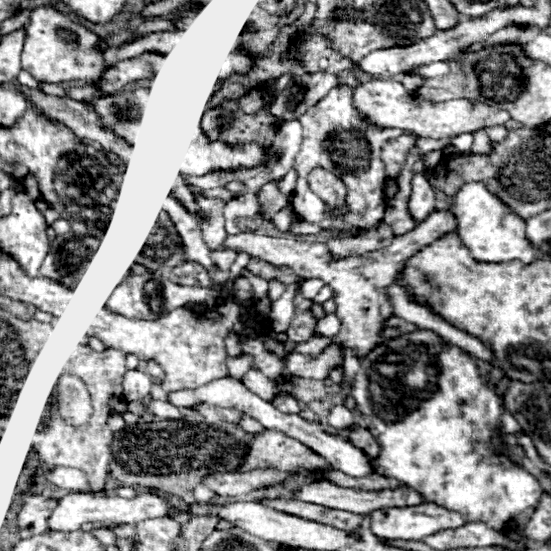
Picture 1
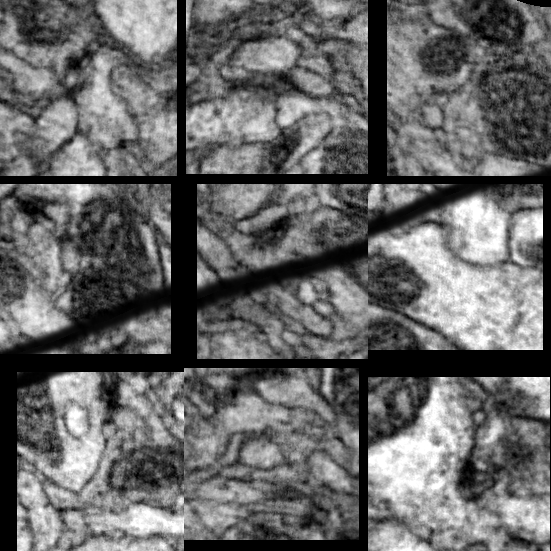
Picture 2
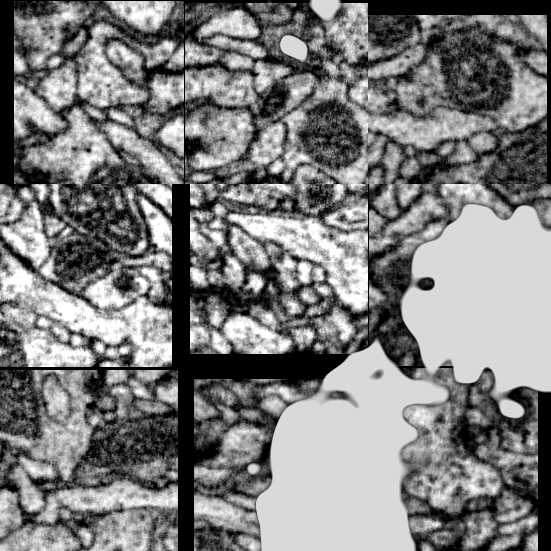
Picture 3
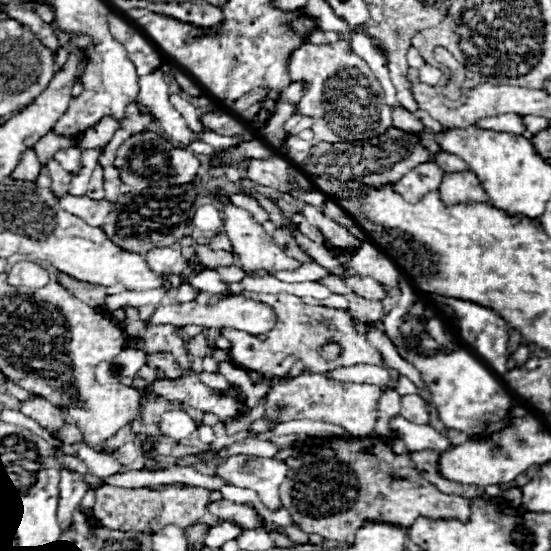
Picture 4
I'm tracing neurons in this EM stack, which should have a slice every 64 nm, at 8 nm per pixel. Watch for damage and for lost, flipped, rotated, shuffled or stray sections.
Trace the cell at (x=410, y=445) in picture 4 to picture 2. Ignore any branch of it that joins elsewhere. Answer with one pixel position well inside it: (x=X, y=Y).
(x=324, y=468)

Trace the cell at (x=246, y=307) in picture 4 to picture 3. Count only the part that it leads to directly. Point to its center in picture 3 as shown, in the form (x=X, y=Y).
(x=249, y=340)

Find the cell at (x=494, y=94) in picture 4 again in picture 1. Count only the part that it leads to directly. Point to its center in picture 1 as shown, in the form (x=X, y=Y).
(x=387, y=103)

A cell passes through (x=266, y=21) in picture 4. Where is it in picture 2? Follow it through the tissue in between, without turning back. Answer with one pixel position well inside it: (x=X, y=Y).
(x=249, y=115)

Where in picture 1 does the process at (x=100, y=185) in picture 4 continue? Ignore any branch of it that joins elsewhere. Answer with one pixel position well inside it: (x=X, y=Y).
(x=23, y=235)

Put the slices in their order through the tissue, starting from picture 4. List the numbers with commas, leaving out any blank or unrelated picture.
4, 2, 3, 1

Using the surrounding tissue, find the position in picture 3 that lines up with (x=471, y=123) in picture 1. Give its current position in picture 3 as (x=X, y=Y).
(x=451, y=129)

